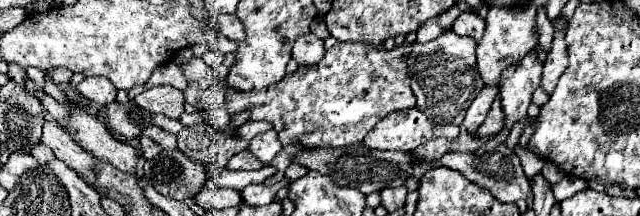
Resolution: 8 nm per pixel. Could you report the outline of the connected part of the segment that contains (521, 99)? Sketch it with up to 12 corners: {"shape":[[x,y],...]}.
{"shape":[[527,53],[503,71],[499,101],[503,129],[475,155],[505,143],[515,123],[527,119],[531,93],[539,87],[541,63]]}

